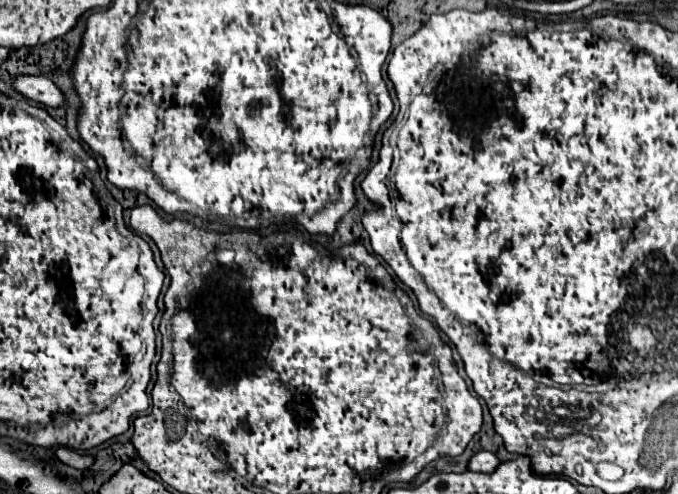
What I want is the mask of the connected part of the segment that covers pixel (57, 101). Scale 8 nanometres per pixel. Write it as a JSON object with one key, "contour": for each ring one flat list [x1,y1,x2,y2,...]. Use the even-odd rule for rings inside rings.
{"contour":[[16,76,14,78,14,88,24,94,28,100,40,102,48,108,66,108,66,98,54,82,50,82,44,76]]}

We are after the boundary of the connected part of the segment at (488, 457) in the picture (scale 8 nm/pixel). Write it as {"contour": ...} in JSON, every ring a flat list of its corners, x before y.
{"contour":[[478,452,478,454,470,460,468,468,474,470,474,472,494,472,500,462,502,462,502,460,500,460,494,452]]}

